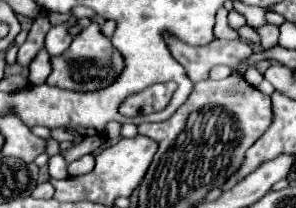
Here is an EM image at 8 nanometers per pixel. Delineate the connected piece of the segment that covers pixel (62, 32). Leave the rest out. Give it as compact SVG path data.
M68 20L68 22L64 22L64 24L58 24L58 26L52 26L52 28L50 28L50 32L46 34L46 50L48 50L50 56L62 54L62 52L70 46L72 36L70 36L68 30L70 30L72 24L74 24L74 22Z

